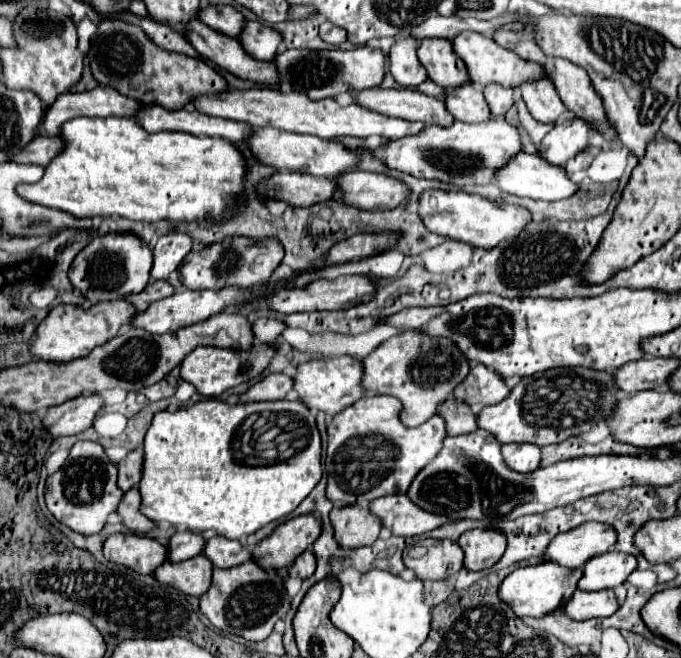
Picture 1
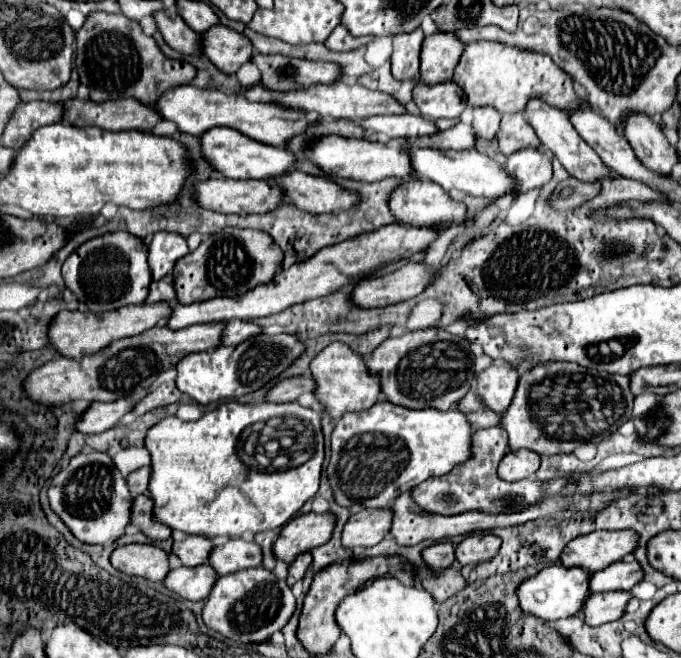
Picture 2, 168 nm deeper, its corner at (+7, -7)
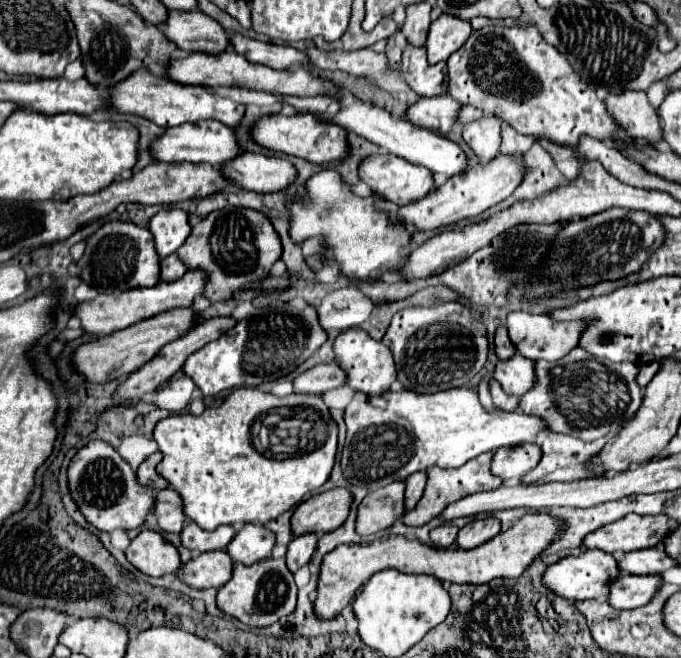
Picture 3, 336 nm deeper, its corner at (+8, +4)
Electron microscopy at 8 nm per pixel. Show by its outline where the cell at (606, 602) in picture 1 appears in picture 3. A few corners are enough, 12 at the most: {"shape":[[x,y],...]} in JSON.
{"shape":[[619,575],[609,605],[637,609],[649,603],[659,575]]}

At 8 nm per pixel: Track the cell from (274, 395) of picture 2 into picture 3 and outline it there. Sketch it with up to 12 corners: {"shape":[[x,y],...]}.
{"shape":[[337,363],[315,365],[293,379],[293,393],[321,395],[343,387]]}

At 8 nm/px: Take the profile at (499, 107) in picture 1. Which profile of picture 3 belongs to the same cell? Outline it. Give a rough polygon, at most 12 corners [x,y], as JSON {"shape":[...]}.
{"shape":[[495,115],[467,123],[463,139],[491,161],[501,145],[499,119]]}

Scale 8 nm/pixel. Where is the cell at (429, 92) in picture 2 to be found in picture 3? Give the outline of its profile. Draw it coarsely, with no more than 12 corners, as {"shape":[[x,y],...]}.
{"shape":[[407,45],[401,75],[419,97],[445,91],[441,61],[429,65],[425,49]]}

